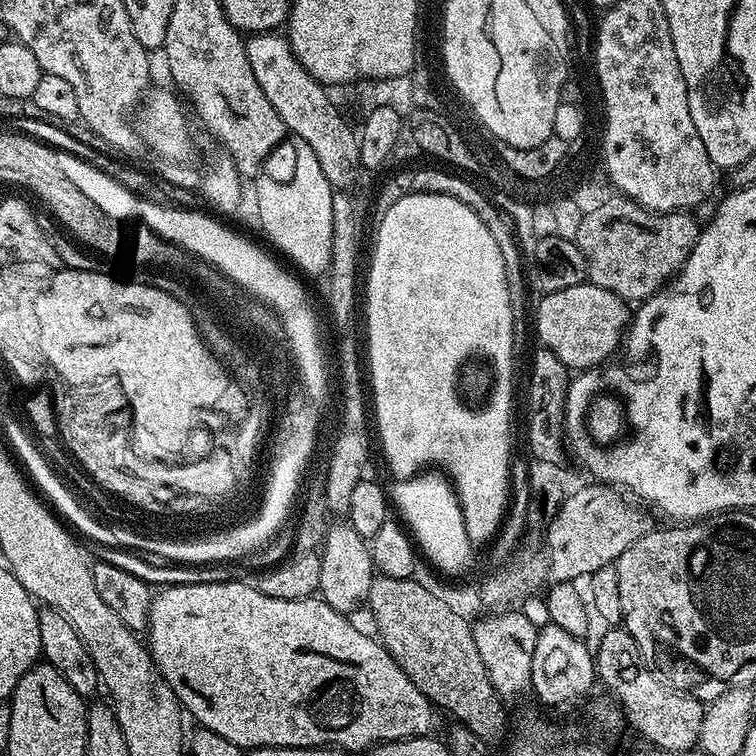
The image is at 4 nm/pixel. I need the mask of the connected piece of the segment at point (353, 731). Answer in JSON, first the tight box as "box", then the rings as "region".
{"box":[146,580,441,753],"region":[[[228,580],[225,584],[186,584],[179,582],[165,587],[164,592],[155,597],[148,615],[146,629],[146,647],[152,653],[152,660],[162,678],[174,690],[180,699],[181,709],[189,717],[197,721],[199,727],[214,730],[214,734],[222,734],[226,742],[234,746],[251,750],[253,748],[342,748],[345,753],[363,753],[378,744],[386,744],[390,740],[408,740],[412,736],[430,736],[440,724],[441,713],[437,706],[428,700],[426,694],[418,690],[410,678],[399,668],[398,662],[387,652],[375,635],[367,636],[360,628],[351,624],[345,613],[334,610],[319,598],[306,600],[287,600],[286,598],[270,598],[260,592],[259,587],[239,584],[236,580]]]}

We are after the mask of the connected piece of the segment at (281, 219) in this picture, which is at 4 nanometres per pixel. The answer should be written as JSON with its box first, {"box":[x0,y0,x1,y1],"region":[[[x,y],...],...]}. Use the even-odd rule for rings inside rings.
{"box":[255,142,334,273],"region":[[[301,142],[296,146],[296,165],[289,180],[271,180],[264,174],[255,181],[256,208],[260,211],[260,224],[265,234],[272,239],[271,247],[277,253],[285,252],[300,267],[301,273],[316,272],[316,268],[331,263],[331,234],[334,233],[331,198],[334,189],[326,180],[314,150]]]}

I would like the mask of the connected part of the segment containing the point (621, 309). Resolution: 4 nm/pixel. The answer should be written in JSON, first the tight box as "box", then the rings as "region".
{"box":[534,282,630,370],"region":[[[587,282],[578,286],[566,286],[557,292],[541,295],[540,305],[534,308],[534,336],[540,339],[543,347],[549,348],[559,360],[570,370],[598,368],[611,361],[621,351],[624,334],[630,323],[629,301],[622,299],[610,290],[602,290],[602,286],[594,286]]]}

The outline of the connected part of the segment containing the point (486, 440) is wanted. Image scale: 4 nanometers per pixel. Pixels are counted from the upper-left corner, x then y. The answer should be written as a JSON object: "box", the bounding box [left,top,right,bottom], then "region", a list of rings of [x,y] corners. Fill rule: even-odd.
{"box":[367,194,514,546],"region":[[[410,194],[410,198],[401,198],[390,206],[379,217],[380,229],[376,232],[376,249],[370,256],[372,263],[372,289],[368,291],[368,300],[372,303],[372,369],[367,373],[372,380],[372,400],[376,403],[376,416],[374,415],[374,428],[379,434],[378,444],[384,447],[384,456],[388,459],[388,468],[393,472],[396,478],[412,477],[417,473],[423,473],[425,470],[439,470],[448,480],[451,481],[453,490],[456,492],[457,500],[460,503],[462,516],[465,518],[466,532],[469,534],[469,540],[474,546],[480,546],[493,539],[501,531],[504,517],[508,511],[510,503],[510,475],[508,476],[508,467],[512,464],[512,356],[514,349],[512,347],[512,311],[510,310],[510,290],[506,286],[506,266],[502,262],[502,250],[498,250],[498,242],[494,242],[494,234],[482,226],[482,218],[470,210],[458,198],[447,196],[446,194]]]}

